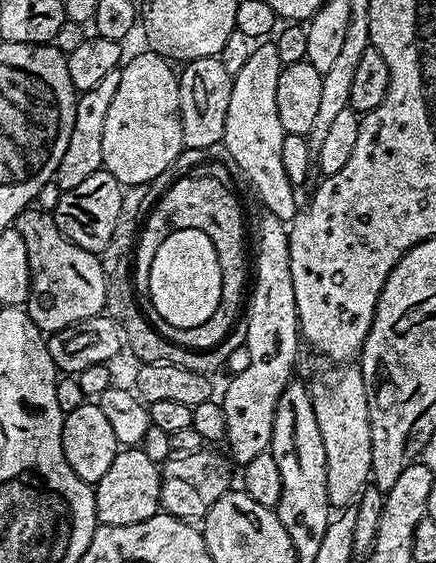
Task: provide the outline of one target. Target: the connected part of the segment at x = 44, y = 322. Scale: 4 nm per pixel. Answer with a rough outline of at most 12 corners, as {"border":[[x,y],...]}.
{"border":[[25,209],[16,228],[28,247],[39,329],[105,310],[99,254],[74,245],[53,216]]}

